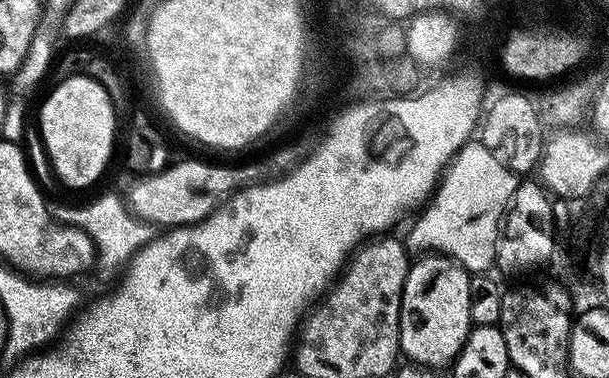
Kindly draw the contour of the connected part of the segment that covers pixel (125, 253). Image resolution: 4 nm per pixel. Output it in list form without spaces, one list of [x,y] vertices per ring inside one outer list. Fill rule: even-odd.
[[[103,195],[81,209],[77,207],[63,209],[59,215],[57,213],[57,217],[62,224],[82,228],[93,240],[97,254],[95,273],[98,273],[103,283],[111,281],[113,283],[128,266],[132,256],[145,244],[151,242],[155,236],[154,228],[131,214],[128,204],[115,195]]]

